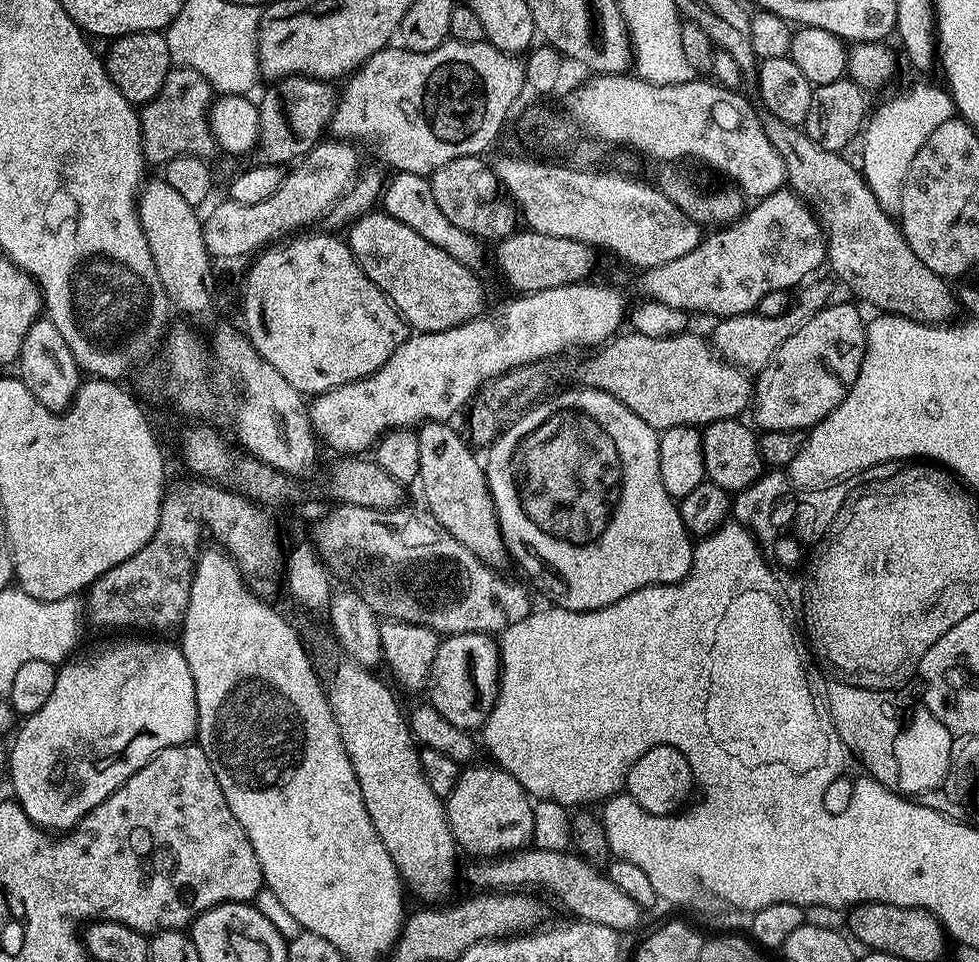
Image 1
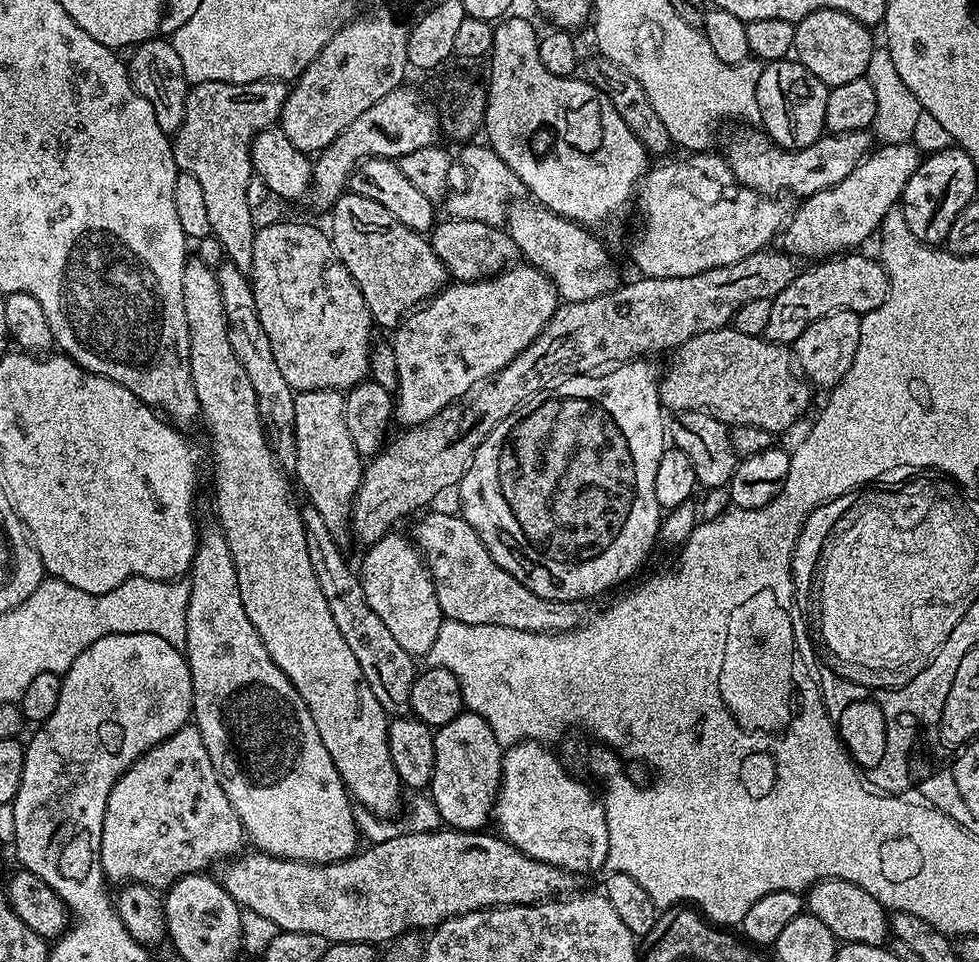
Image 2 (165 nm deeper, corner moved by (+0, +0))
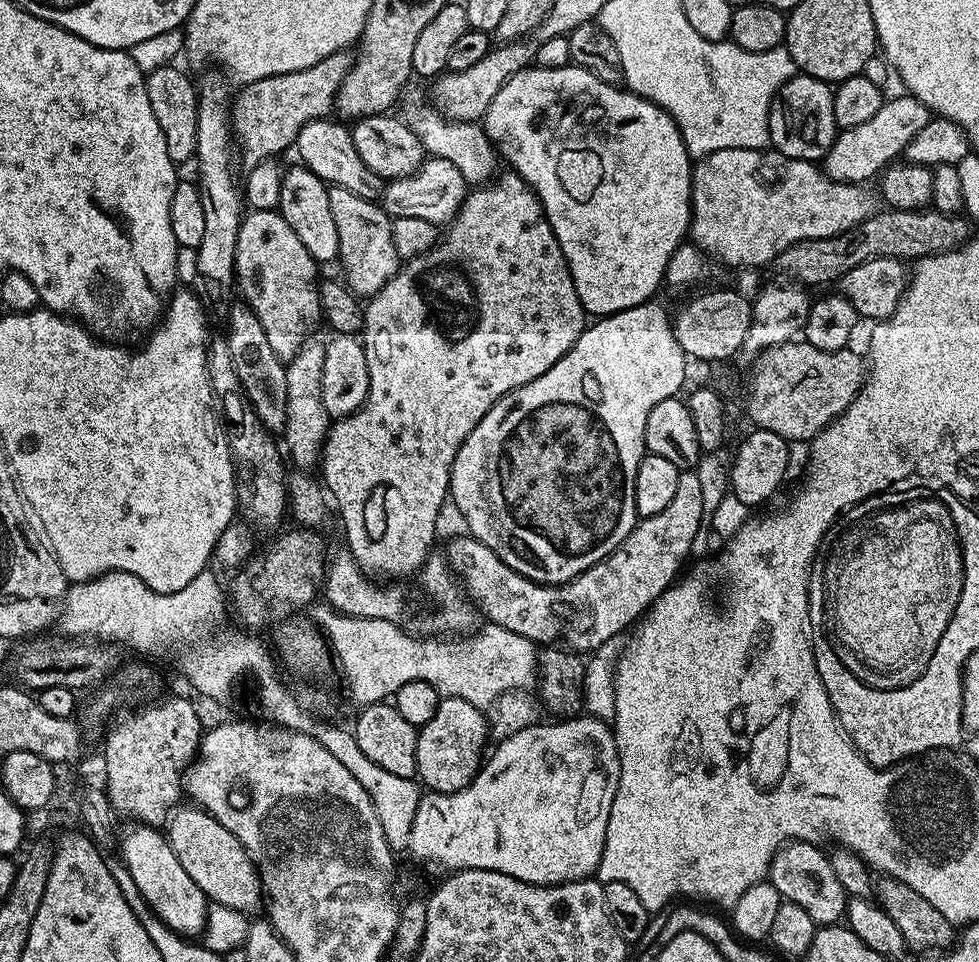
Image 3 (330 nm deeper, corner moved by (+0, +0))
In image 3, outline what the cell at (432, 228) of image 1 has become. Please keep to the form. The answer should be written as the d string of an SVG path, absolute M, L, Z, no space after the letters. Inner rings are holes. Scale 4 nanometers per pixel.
M332 119L310 120L302 126L294 145L294 152L300 155L299 163L318 174L318 178L327 185L344 187L352 194L375 201L382 192L382 179L373 170L368 169L366 163L358 156L351 131L347 127L344 129L339 124L339 119Z

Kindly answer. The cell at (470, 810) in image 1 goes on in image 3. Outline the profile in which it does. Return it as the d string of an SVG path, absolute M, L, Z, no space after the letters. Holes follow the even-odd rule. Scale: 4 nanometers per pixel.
M457 696L443 697L430 722L418 728L416 776L419 783L429 792L462 790L480 771L487 740L490 740L490 724L481 709Z

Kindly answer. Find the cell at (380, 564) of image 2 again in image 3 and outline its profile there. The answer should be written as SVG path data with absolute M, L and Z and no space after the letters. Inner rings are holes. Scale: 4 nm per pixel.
M511 170L505 173L504 177L499 177L500 184L473 187L461 202L460 211L443 229L442 235L436 241L436 247L418 254L400 266L394 276L367 301L363 309L362 343L366 354L366 370L370 370L370 390L366 394L366 402L362 402L357 412L335 421L329 427L328 437L324 439L324 451L320 453L318 461L318 472L327 495L336 499L344 532L348 535L347 551L351 552L365 573L376 578L407 578L424 566L425 560L433 551L432 543L436 540L440 507L444 500L446 504L450 496L452 463L458 450L466 442L470 430L474 430L474 426L478 426L478 422L482 422L485 414L506 394L546 374L546 370L550 370L554 362L561 360L572 349L586 327L586 313L578 298L574 278L570 274L558 238L554 238L554 230L544 217L540 199L519 174Z

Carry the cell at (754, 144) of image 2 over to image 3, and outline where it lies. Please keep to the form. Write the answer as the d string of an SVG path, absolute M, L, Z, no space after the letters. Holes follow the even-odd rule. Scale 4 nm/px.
M910 94L885 99L878 114L872 115L867 122L837 131L836 140L825 154L822 167L832 180L843 184L863 185L864 180L875 181L880 173L897 158L903 157L906 146L924 129L930 118L926 105L918 102Z

